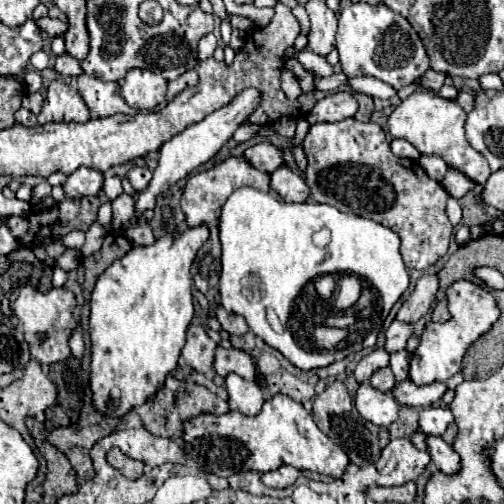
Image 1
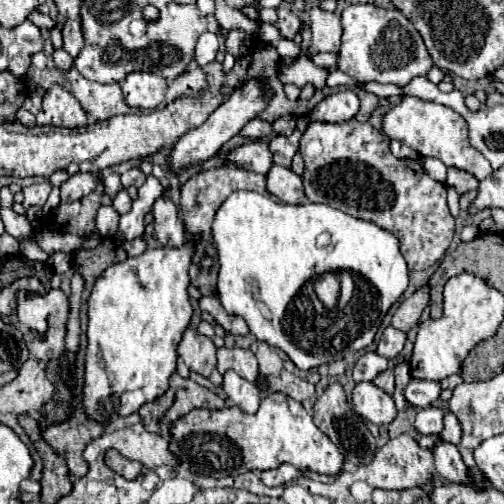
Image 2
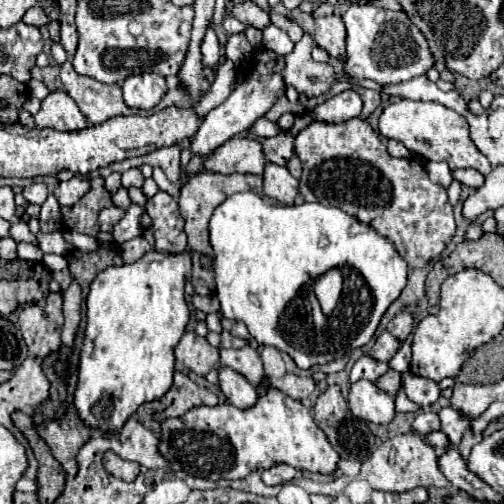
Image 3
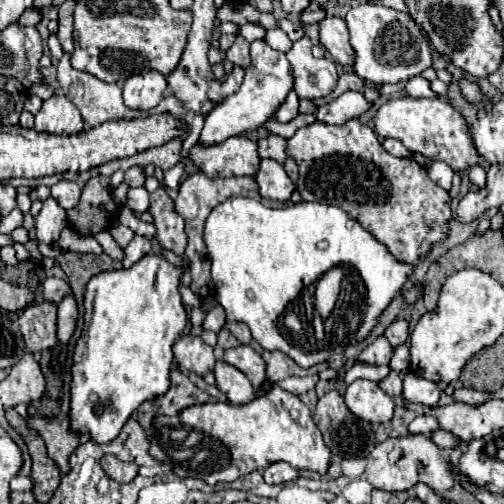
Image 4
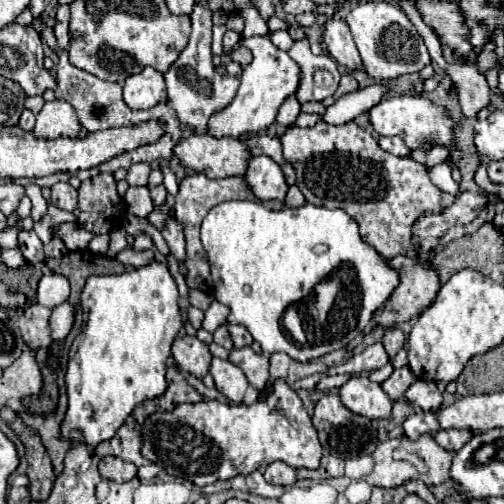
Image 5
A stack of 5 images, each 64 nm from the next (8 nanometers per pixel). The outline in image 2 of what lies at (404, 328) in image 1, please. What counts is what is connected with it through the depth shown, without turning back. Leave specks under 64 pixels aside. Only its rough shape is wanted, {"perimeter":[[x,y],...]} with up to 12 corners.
{"perimeter":[[384,330],[376,352],[390,358],[402,352],[406,332]]}

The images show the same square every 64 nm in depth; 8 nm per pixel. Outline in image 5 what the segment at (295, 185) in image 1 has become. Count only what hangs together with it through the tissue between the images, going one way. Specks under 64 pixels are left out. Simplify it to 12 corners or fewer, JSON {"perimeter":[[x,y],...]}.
{"perimeter":[[252,156],[244,174],[260,200],[284,200],[282,168]]}

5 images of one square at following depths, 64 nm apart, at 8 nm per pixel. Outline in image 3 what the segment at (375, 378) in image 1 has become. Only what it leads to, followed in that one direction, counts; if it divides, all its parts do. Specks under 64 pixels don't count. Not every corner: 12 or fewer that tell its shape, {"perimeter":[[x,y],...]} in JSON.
{"perimeter":[[388,370],[376,386],[388,394],[400,388],[400,372]]}

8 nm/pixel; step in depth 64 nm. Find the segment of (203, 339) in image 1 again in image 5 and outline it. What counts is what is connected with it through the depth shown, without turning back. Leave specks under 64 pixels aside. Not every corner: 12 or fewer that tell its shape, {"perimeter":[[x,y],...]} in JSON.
{"perimeter":[[196,336],[176,338],[172,356],[196,378],[210,372],[212,354]]}

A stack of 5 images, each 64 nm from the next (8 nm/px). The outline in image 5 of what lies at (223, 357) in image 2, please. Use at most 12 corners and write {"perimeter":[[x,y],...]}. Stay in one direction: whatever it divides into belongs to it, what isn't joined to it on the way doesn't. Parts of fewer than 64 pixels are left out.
{"perimeter":[[250,346],[232,348],[230,362],[242,368],[250,386],[268,382],[268,358]]}

